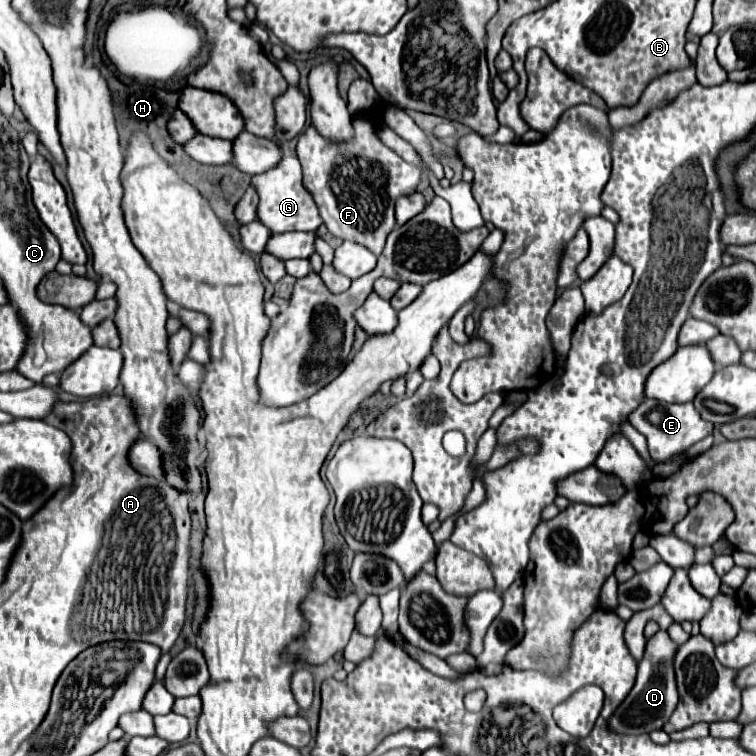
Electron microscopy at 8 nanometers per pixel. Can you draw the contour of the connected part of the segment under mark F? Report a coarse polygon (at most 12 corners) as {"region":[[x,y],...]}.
{"region":[[376,136],[296,152],[326,228],[382,254],[420,170]]}

